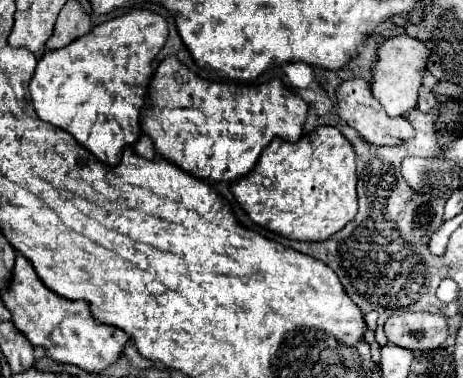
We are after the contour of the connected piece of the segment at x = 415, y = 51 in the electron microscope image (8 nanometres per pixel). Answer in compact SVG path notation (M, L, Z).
M405 33L385 39L379 45L377 59L371 69L371 83L369 85L371 85L373 97L383 105L383 109L391 117L403 115L405 111L409 111L417 105L417 91L421 87L427 61L429 61L429 49L421 41L417 41Z

